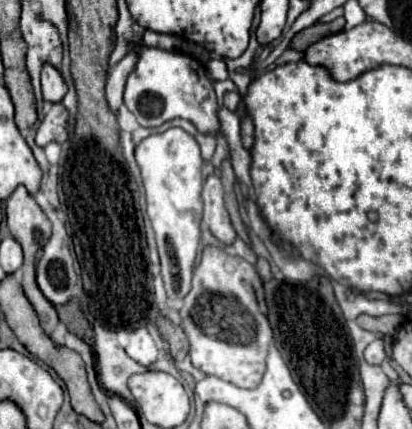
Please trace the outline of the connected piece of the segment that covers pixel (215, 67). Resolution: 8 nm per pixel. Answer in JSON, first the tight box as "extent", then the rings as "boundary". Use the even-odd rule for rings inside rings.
{"extent":[206,58,228,82],"boundary":[[[220,58],[210,60],[208,66],[206,66],[206,74],[208,74],[208,78],[210,78],[212,82],[226,80],[226,78],[228,78],[228,72],[226,72],[226,64],[224,64],[224,60],[220,60]]]}

